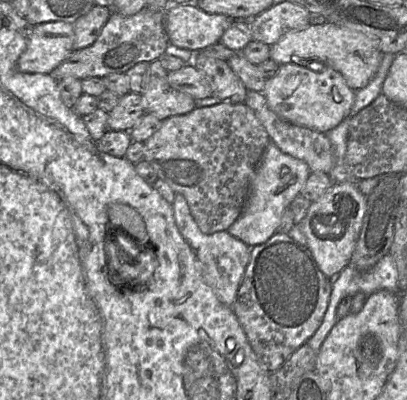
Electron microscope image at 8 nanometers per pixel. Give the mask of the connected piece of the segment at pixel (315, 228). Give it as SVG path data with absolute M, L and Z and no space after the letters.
M333 182L332 186L312 202L305 218L297 225L306 236L308 245L320 270L333 280L347 267L359 239L367 209L365 196L354 182Z

